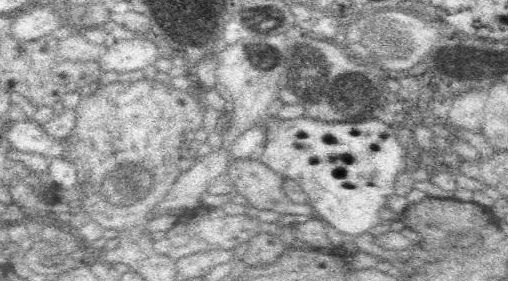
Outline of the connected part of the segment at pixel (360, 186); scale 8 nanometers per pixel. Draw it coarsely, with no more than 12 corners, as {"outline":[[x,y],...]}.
{"outline":[[257,119],[261,164],[353,237],[407,171],[379,119]]}

